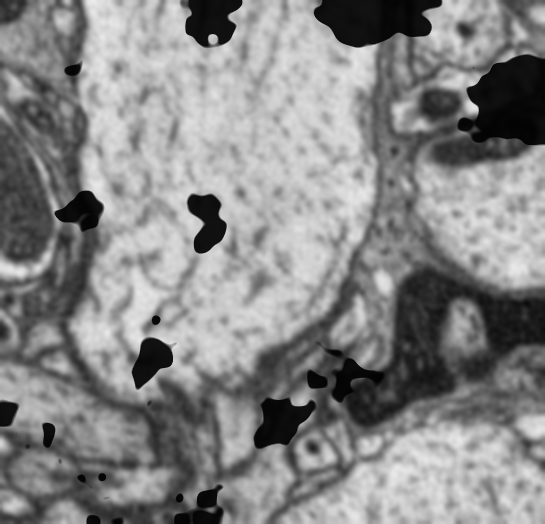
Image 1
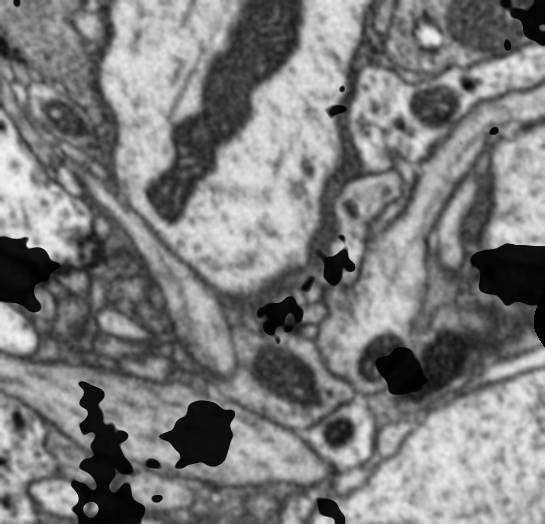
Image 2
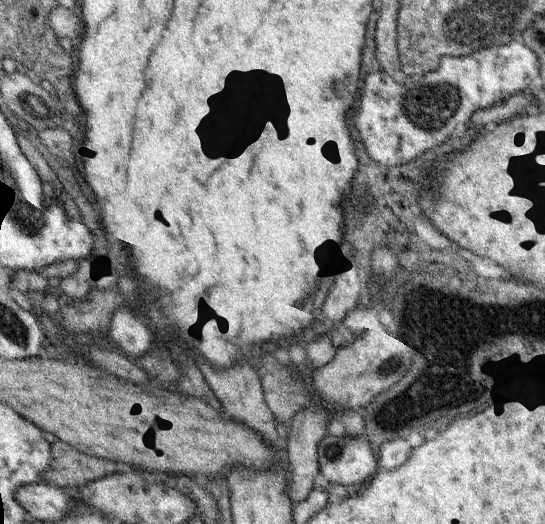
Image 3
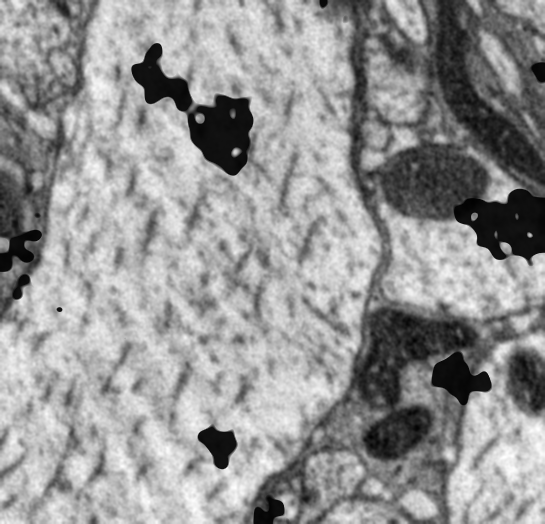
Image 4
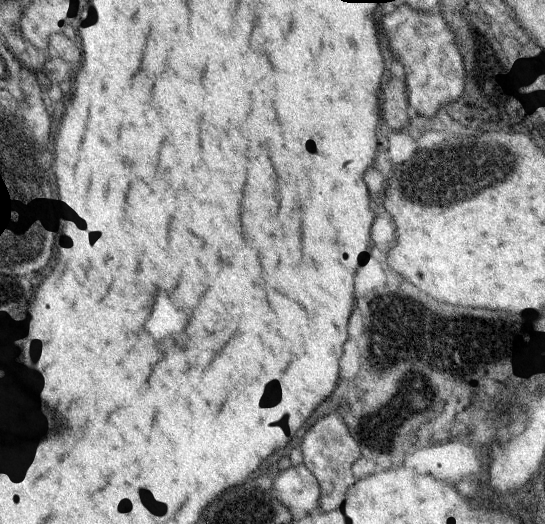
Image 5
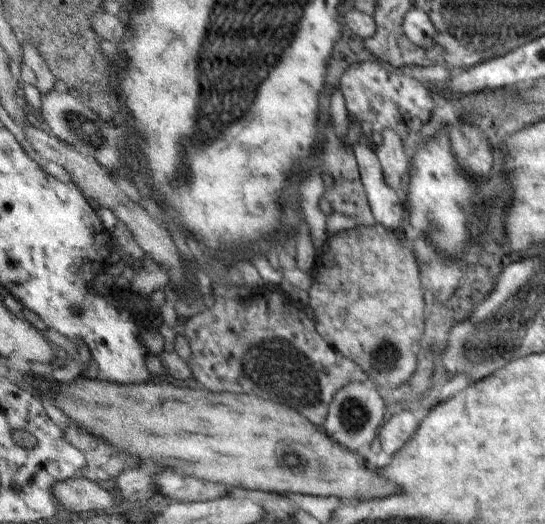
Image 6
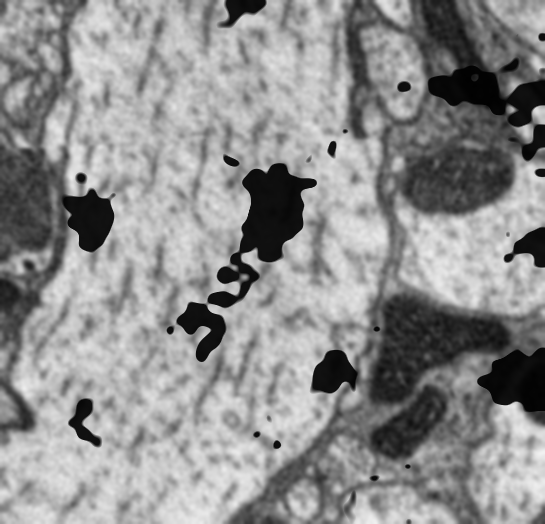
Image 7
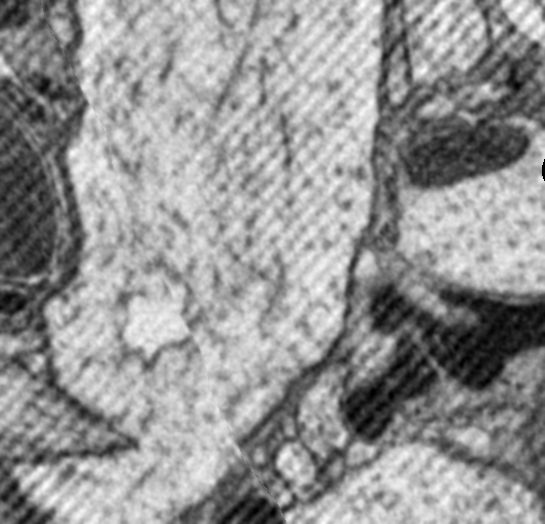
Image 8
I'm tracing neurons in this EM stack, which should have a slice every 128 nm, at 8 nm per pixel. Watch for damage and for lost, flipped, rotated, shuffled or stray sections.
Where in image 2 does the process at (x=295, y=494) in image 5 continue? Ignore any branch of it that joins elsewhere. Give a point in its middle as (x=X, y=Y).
(x=346, y=440)

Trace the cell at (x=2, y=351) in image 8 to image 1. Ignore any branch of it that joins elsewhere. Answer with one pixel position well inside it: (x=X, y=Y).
(x=48, y=334)

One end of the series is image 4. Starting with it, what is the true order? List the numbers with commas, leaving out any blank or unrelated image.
4, 7, 5, 8, 1, 3, 2, 6

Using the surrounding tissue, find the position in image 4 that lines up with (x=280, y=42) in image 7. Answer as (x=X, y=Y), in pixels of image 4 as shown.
(x=293, y=42)

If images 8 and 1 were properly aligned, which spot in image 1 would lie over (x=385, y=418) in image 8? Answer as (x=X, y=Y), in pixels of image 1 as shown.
(x=385, y=417)

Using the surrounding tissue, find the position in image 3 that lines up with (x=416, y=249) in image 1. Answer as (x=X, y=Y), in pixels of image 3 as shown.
(x=410, y=256)

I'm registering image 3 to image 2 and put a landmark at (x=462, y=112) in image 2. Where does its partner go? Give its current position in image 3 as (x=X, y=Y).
(x=451, y=107)

